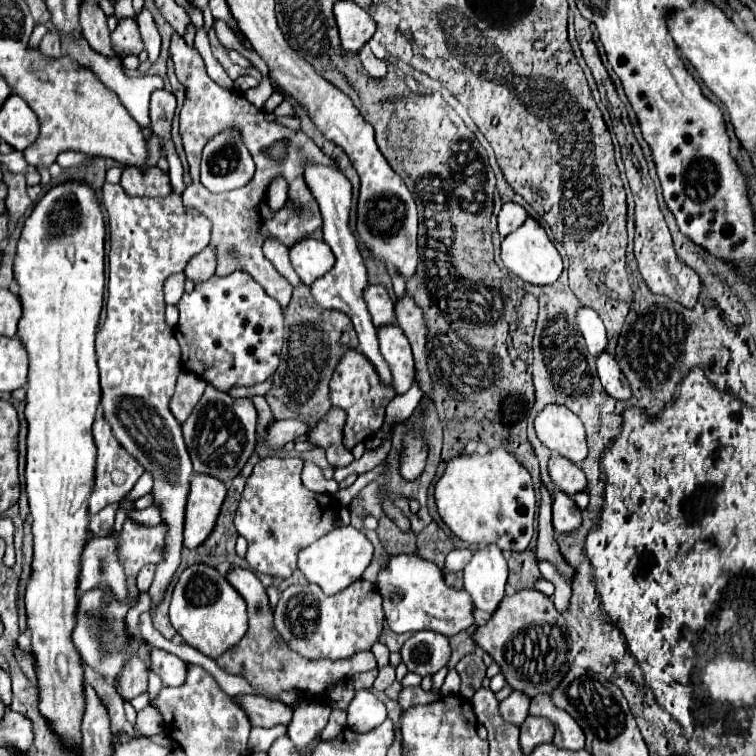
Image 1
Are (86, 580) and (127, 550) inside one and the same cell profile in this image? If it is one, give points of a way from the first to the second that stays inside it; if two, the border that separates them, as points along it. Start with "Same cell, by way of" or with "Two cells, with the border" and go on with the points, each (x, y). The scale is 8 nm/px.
Two cells, with the border (128, 601), (127, 581), (120, 561), (118, 561), (118, 539), (120, 539), (120, 533), (122, 533), (124, 521), (130, 517)

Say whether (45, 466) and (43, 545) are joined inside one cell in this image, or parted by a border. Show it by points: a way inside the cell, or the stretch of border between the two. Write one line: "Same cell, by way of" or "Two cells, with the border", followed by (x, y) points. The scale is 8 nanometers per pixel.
Same cell, by way of (42, 504)

